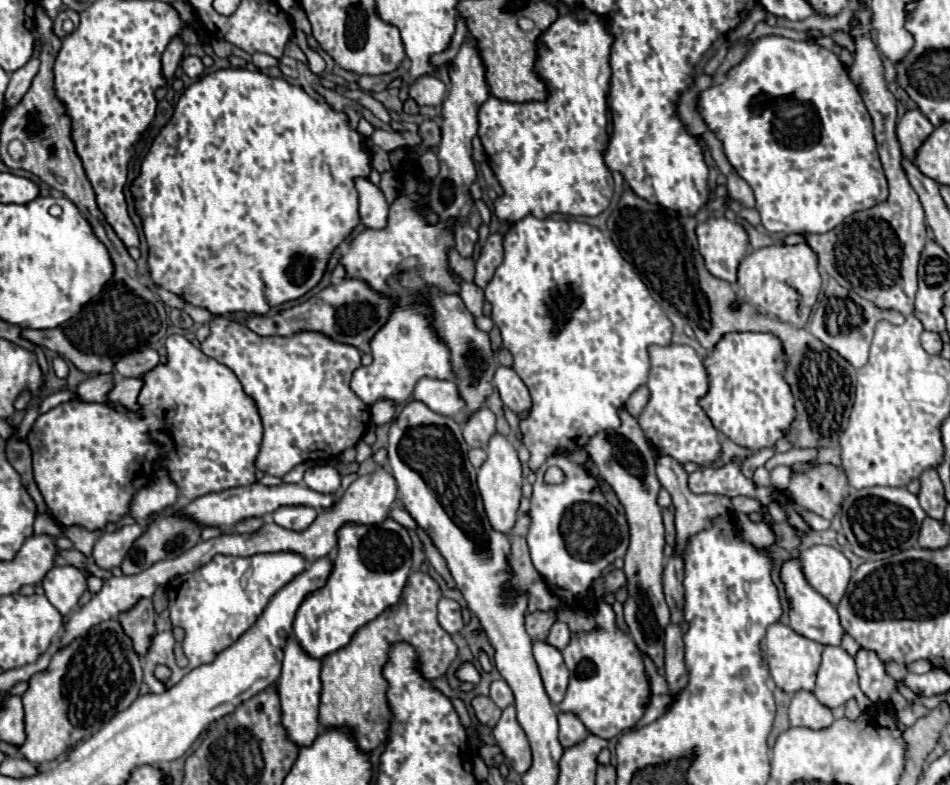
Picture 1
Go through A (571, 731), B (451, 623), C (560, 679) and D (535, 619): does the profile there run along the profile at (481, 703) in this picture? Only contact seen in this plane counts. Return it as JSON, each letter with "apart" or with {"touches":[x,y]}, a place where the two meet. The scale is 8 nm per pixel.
{"A":"apart","B":"apart","C":"apart","D":"apart"}

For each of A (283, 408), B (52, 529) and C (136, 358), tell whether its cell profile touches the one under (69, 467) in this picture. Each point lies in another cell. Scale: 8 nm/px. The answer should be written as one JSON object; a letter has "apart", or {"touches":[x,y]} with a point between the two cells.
{"A":{"touches":[246,393]},"B":{"touches":[54,520]},"C":{"touches":[150,368]}}

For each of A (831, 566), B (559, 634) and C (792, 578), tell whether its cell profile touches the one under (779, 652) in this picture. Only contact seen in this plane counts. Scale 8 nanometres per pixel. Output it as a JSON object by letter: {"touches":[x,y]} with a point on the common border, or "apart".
{"A":"apart","B":"apart","C":{"touches":[805,636]}}

